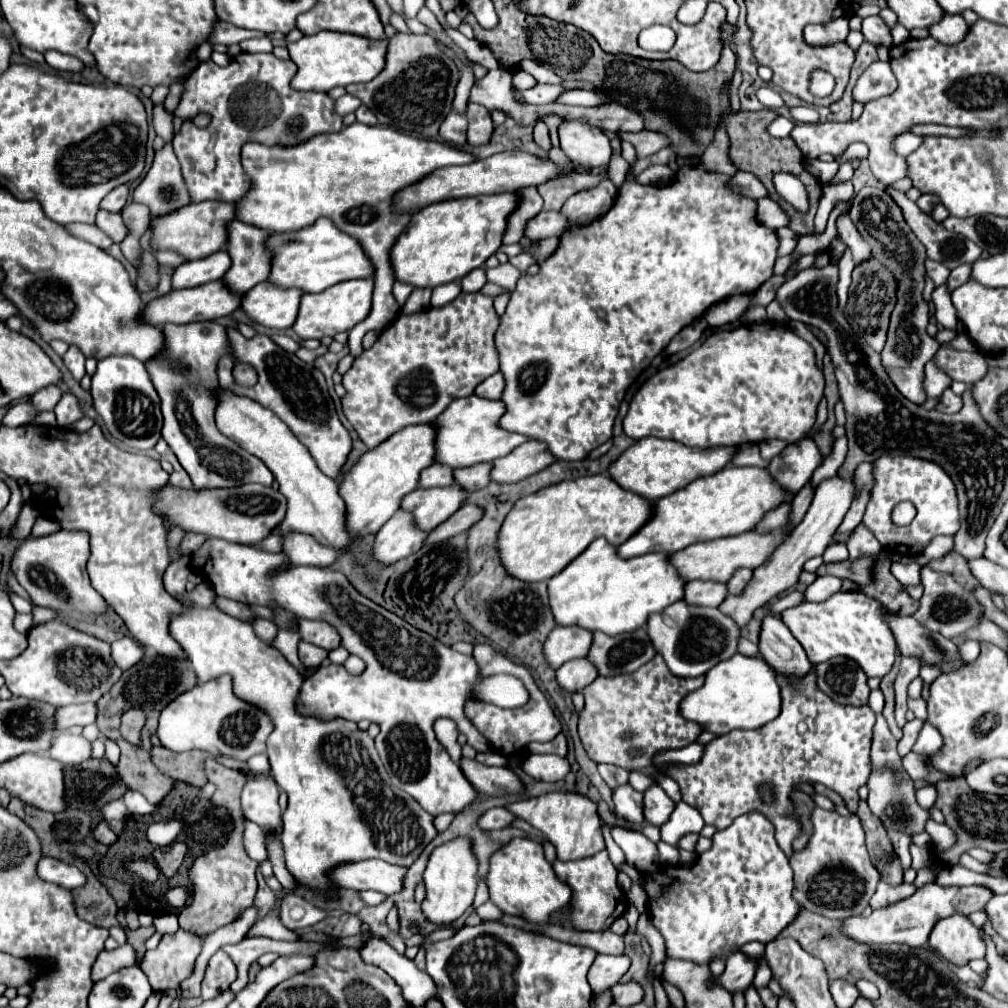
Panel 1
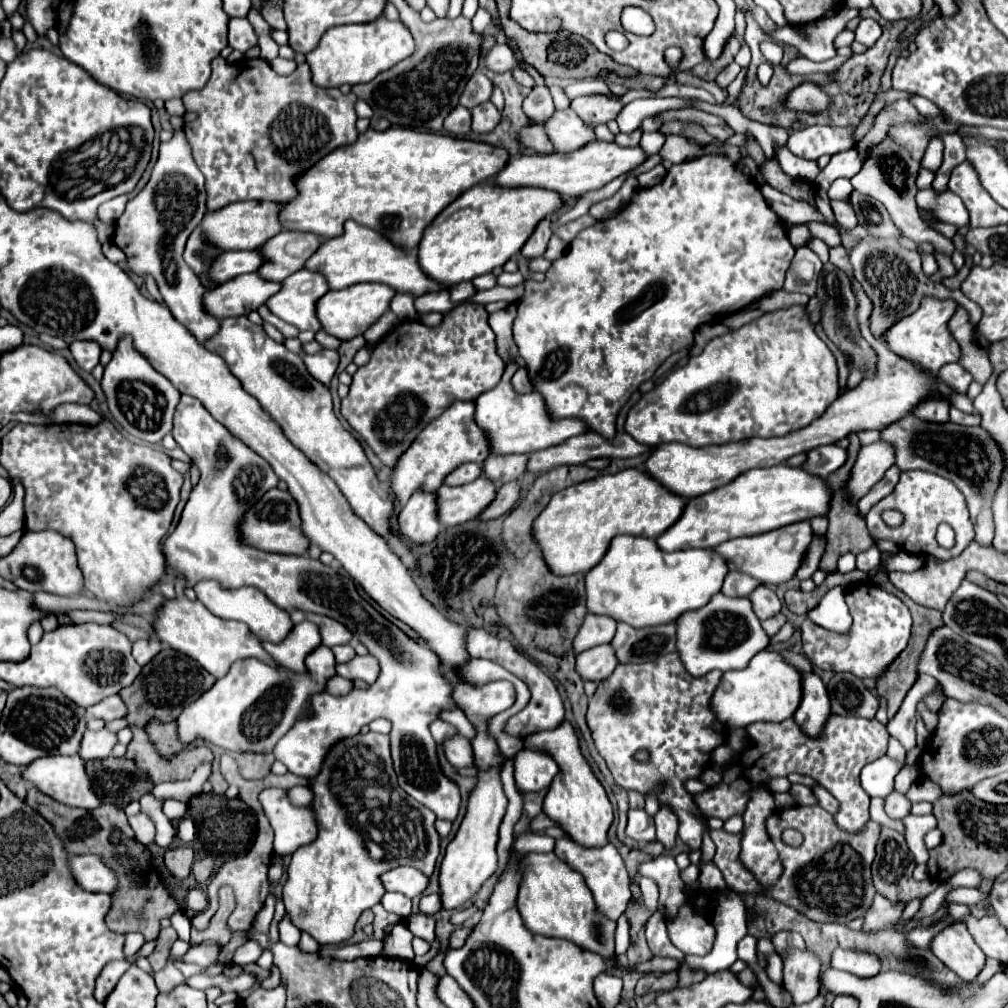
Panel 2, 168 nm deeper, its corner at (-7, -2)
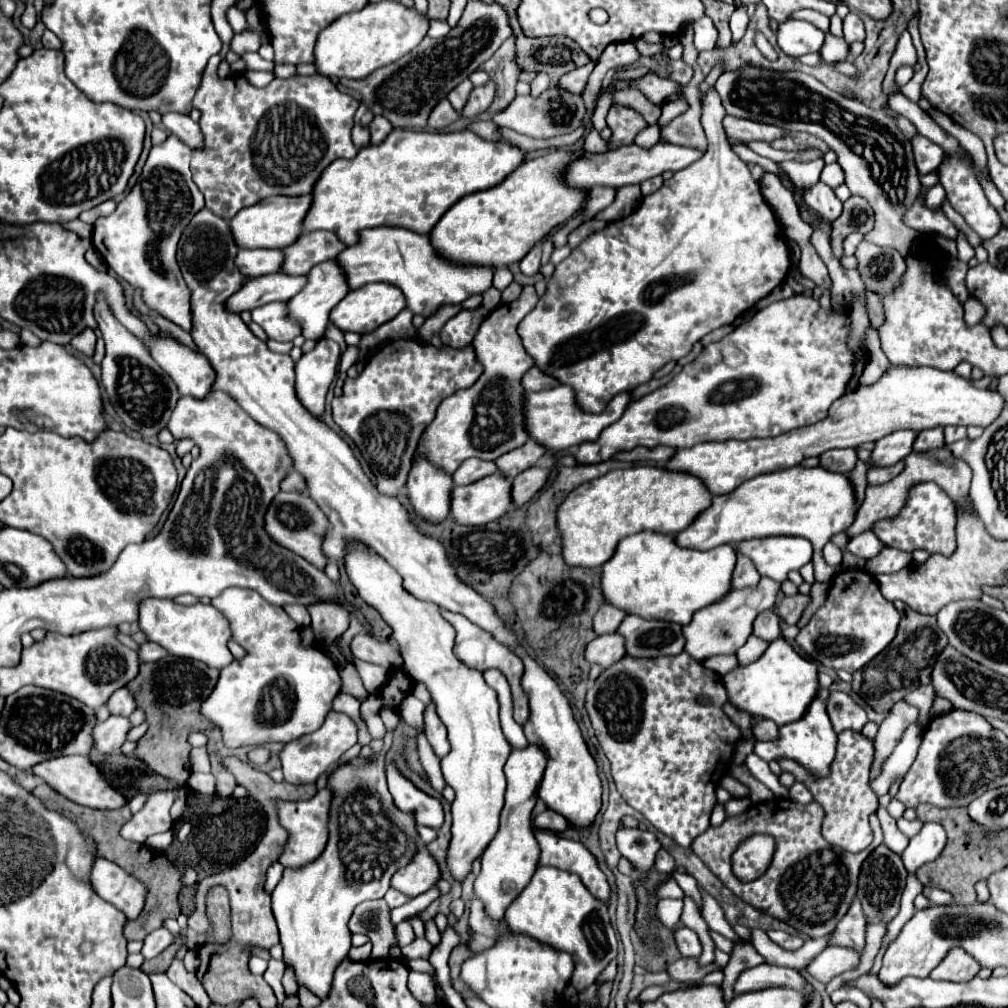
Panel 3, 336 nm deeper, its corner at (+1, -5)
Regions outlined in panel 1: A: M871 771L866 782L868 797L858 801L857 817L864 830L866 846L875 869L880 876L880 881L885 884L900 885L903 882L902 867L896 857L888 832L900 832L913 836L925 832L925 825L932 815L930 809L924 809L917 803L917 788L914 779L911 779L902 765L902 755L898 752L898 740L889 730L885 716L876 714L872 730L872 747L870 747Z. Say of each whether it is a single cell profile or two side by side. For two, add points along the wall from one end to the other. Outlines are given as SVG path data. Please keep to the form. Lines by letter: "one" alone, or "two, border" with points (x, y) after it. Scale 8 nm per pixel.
A: two, border (866, 799), (868, 808), (888, 831)

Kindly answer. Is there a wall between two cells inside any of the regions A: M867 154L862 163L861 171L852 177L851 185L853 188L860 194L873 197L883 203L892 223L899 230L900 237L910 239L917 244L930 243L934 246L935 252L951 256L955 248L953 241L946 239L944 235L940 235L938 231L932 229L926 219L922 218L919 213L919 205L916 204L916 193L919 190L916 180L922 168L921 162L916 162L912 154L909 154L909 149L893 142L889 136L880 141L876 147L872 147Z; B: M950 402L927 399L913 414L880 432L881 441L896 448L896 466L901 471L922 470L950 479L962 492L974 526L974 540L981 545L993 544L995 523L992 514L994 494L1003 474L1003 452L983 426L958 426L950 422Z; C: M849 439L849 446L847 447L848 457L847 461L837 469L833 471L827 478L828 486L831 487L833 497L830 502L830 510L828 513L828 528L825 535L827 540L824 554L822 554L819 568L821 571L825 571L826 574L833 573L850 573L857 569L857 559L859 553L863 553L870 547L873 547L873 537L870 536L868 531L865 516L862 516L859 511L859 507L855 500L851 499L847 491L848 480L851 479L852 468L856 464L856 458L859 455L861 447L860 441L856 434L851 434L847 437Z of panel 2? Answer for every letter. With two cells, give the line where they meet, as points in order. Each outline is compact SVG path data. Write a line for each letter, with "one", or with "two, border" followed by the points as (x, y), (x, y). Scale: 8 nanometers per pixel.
A: one
B: two, border (913, 413), (926, 422), (949, 422)
C: two, border (857, 555), (851, 552), (842, 554), (836, 562), (837, 571)

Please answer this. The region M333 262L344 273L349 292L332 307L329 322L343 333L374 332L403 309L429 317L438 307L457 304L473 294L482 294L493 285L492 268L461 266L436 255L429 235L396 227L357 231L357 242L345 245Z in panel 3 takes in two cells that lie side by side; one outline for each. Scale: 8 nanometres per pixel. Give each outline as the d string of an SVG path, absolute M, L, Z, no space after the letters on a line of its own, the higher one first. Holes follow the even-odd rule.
M376 227L357 231L357 242L351 246L345 245L336 258L333 258L333 262L341 269L341 273L344 273L349 291L360 289L371 283L393 284L393 286L400 288L405 296L405 309L411 310L413 315L419 314L423 317L429 317L438 307L443 305L461 305L469 296L482 294L493 285L494 269L461 266L448 262L447 259L436 255L434 247L430 245L429 235L416 234L406 228Z
M371 283L357 290L351 290L332 307L329 314L329 322L343 333L354 332L360 335L374 332L389 319L395 318L398 312L405 309L405 296L396 286L387 283Z

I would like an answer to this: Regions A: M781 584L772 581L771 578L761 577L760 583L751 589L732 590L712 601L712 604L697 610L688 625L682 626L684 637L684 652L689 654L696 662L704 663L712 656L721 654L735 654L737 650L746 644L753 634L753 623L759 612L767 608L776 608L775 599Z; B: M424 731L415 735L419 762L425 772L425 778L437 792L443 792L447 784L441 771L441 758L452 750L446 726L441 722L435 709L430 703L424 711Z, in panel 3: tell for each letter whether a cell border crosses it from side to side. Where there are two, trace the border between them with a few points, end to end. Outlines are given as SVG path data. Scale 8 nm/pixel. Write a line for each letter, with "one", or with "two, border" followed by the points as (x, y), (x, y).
A: one
B: two, border (423, 731), (433, 753), (440, 759)

